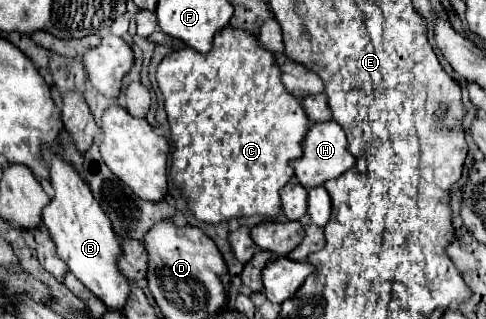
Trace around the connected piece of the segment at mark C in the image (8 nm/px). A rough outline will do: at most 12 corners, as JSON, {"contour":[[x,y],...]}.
{"contour":[[253,31],[157,67],[195,217],[275,219],[311,121]]}

